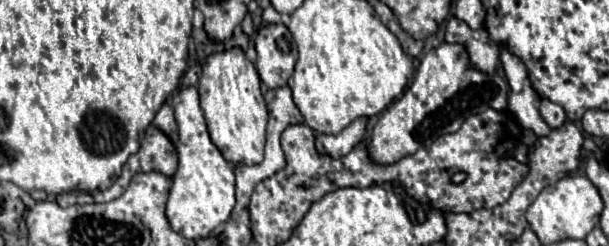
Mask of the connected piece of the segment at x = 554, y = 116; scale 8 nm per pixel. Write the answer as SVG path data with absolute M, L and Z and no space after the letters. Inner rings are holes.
M544 98L544 100L540 102L540 114L542 114L542 118L546 120L546 124L548 124L550 128L560 128L560 126L564 124L564 120L566 120L566 114L564 114L562 106L550 102L548 98Z

